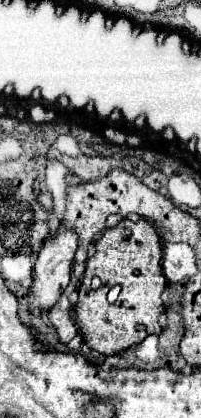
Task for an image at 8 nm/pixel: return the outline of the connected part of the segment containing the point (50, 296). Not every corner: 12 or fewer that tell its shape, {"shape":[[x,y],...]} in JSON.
{"shape":[[60,227],[34,265],[30,309],[48,311],[70,283],[78,233]]}

